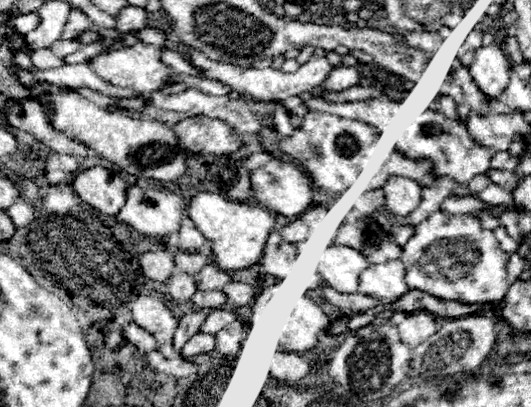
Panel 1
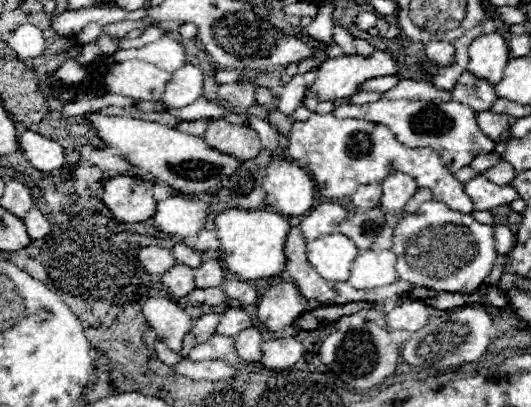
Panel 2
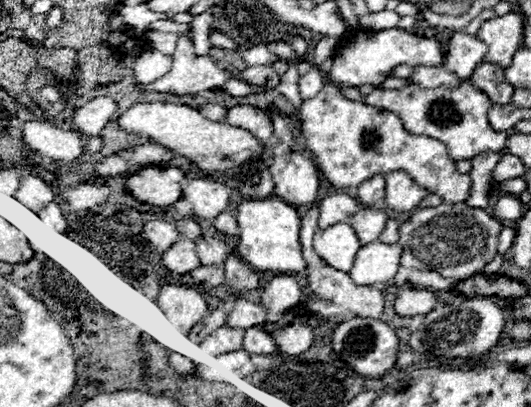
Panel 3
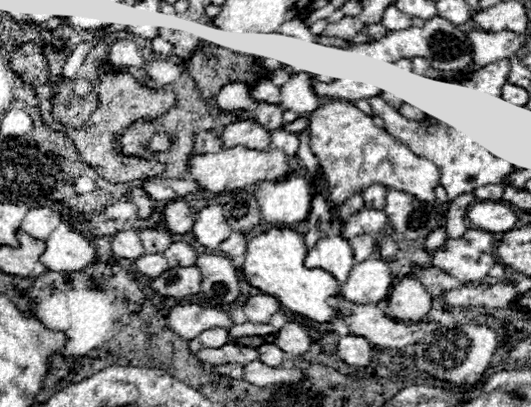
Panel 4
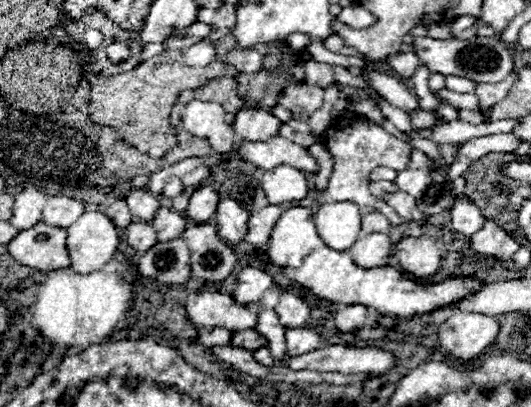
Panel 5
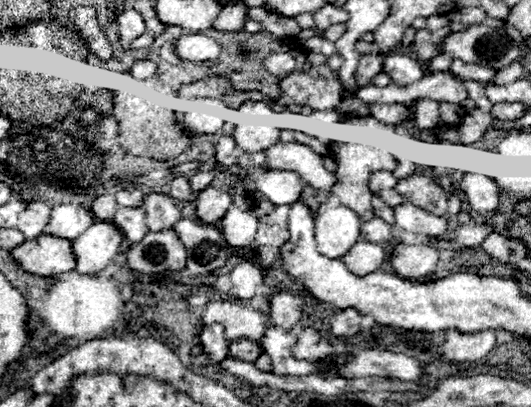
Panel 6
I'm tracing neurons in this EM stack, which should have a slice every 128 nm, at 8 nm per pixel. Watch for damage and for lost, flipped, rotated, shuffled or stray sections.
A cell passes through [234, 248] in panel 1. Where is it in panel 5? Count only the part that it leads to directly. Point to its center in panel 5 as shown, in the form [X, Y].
[295, 246]

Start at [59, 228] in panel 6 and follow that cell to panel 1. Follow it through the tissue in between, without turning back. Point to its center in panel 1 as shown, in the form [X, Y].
[3, 195]

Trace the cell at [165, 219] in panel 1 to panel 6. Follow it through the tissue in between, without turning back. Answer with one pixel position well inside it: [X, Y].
[240, 229]

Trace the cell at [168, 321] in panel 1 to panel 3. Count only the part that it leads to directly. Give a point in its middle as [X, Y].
[183, 309]

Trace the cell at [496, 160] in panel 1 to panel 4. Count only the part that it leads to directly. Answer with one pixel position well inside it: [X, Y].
[455, 219]

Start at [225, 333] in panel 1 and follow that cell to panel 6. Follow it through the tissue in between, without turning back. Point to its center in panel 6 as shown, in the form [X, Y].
[311, 346]

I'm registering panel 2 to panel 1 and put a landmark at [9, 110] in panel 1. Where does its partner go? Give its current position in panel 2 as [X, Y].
[18, 115]

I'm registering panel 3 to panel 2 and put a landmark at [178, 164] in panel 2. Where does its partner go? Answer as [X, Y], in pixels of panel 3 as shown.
[189, 149]

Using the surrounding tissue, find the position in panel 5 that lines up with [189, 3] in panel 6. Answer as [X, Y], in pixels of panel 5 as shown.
[189, 5]

